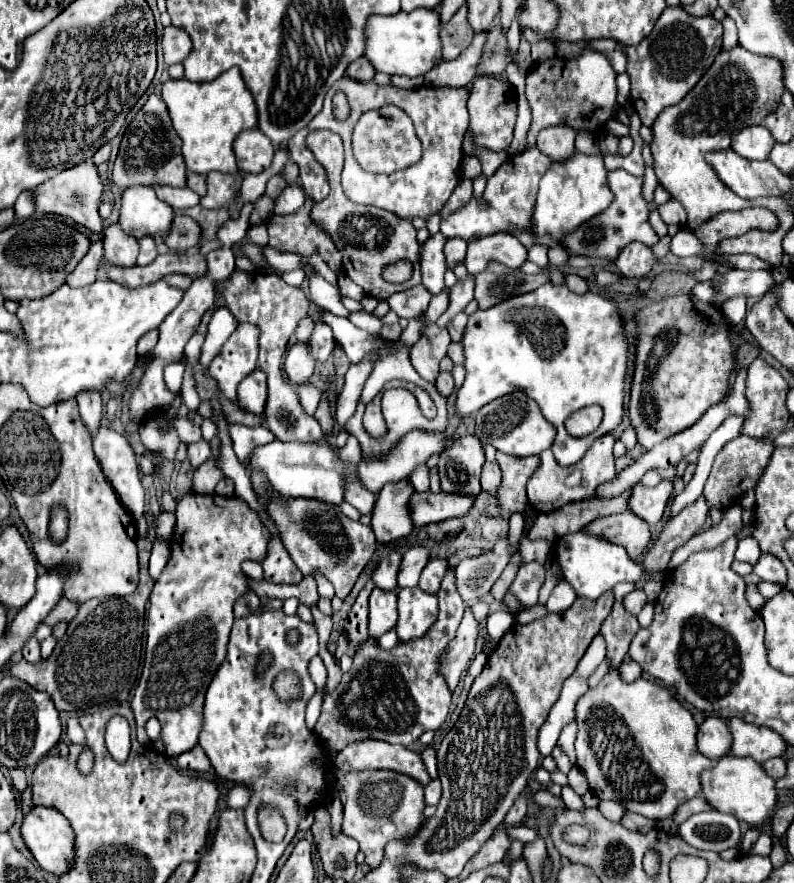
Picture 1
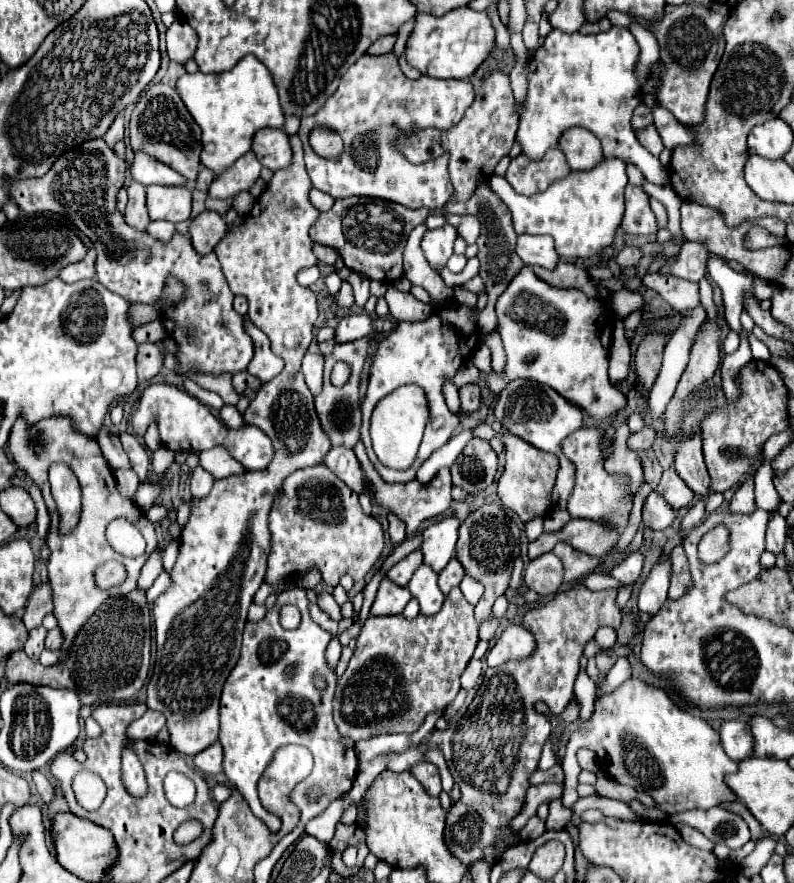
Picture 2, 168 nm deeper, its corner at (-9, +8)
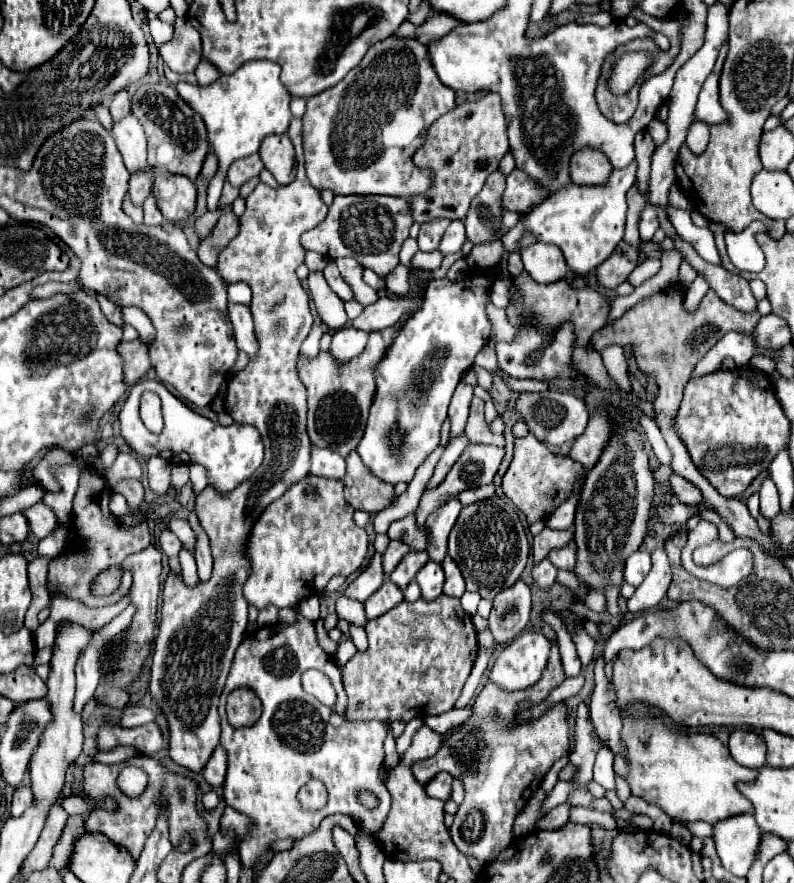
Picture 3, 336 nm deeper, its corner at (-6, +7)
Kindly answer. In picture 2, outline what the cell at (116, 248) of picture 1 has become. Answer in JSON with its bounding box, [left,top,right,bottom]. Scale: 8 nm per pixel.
[126,181,150,229]

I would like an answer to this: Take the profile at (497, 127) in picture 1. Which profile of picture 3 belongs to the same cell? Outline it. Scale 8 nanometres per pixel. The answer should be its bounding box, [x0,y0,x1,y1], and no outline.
[409,94,507,224]

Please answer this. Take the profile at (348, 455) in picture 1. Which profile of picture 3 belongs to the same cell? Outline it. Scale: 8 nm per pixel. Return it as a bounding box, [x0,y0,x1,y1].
[311,446,345,480]

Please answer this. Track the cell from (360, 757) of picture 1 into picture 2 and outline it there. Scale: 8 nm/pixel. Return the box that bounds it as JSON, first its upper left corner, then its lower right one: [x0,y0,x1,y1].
[412,763,442,797]

